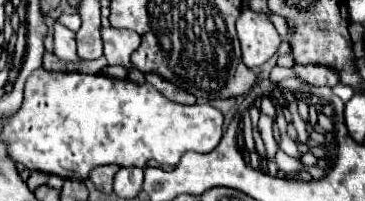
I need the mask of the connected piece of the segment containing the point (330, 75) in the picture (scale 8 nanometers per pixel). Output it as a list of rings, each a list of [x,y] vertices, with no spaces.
[[[293,65],[293,71],[299,79],[303,79],[309,85],[329,85],[335,87],[339,83],[337,71],[325,65]]]

